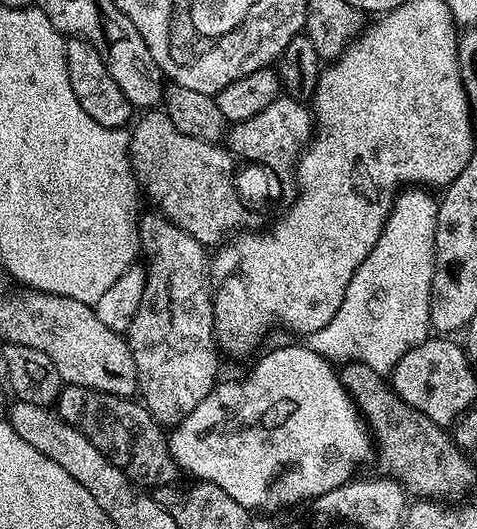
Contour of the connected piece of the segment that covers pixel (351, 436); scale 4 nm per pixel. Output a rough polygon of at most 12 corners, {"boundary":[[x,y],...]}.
{"boundary":[[307,345],[220,381],[170,431],[249,512],[356,477],[373,439]]}

